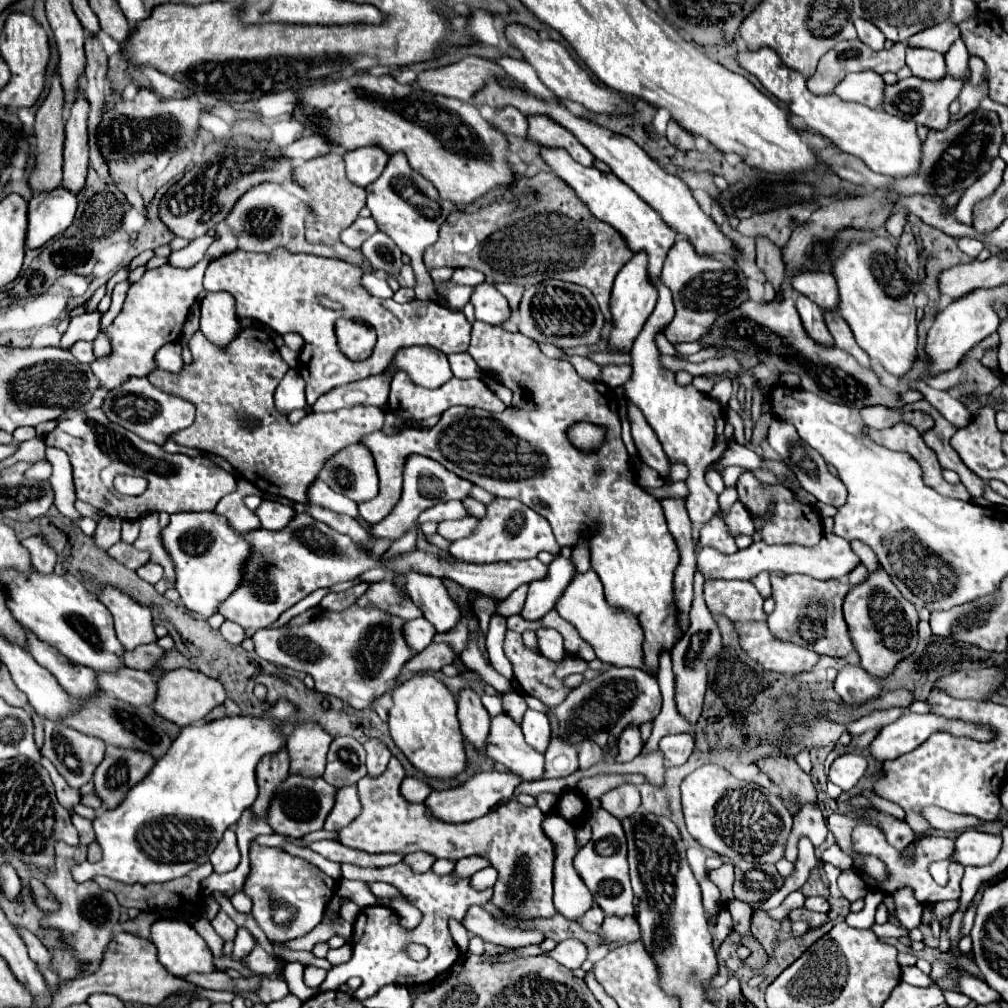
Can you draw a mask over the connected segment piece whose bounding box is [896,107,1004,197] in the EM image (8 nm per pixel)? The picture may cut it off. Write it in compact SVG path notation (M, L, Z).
M976 109L964 117L952 119L944 131L930 131L928 139L922 143L922 167L916 177L896 179L896 191L902 195L912 193L934 193L950 195L952 191L968 189L984 171L988 171L990 161L998 157L1004 133L1000 127L1000 117L994 111Z

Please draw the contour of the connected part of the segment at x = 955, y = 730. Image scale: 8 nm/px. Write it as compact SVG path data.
M906 711L904 715L900 715L898 721L886 725L880 729L880 733L872 739L872 743L868 745L868 755L878 761L878 763L884 763L884 761L890 761L890 759L896 759L912 749L916 749L920 743L924 743L934 731L948 731L952 735L966 735L966 737L972 737L972 739L980 739L980 741L988 741L992 739L992 731L990 727L982 727L982 725L972 725L972 723L964 723L964 721L948 721L948 719L942 719L938 715L918 715L918 713L910 713Z

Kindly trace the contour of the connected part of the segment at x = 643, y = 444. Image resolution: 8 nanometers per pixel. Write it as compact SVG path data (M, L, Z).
M628 401L628 419L632 425L632 439L636 443L640 461L646 463L648 467L656 469L660 473L660 477L666 477L670 467L668 467L668 459L660 447L660 441L656 439L652 427L648 427L644 415L640 415L640 409L632 401Z

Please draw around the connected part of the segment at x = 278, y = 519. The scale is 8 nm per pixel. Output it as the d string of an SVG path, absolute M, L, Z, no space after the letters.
M264 499L260 503L260 507L256 509L256 515L260 519L260 525L264 529L272 529L272 531L278 531L282 527L288 525L288 521L296 515L294 509L290 505L282 505L278 501L270 501L270 499Z

